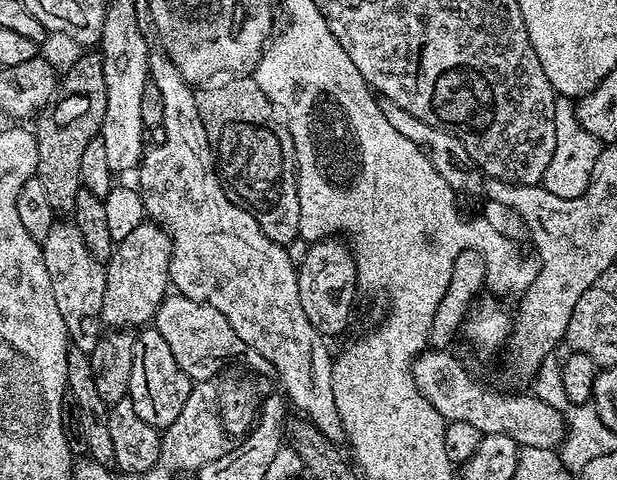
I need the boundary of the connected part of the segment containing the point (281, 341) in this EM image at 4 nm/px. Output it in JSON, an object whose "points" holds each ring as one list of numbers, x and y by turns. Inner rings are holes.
{"points":[[160,50,149,53,149,79,159,86,159,94,163,97,163,122,161,128,165,137,161,144,148,149,141,157,139,173,141,184,139,191,145,203,146,217,156,223,167,226,169,237,173,239,171,262,169,263,169,278,172,287,180,295,191,298,195,302,203,302,215,306,223,318,259,354,263,354,271,365,272,371,277,371,281,378,284,395,288,403,298,408,300,415,309,419,322,434,331,441,342,439,343,429,339,410,335,406,333,393,333,361,329,356,326,337,321,335,311,322,307,322,307,313,299,303,299,282,295,262,289,257,288,251,282,245,271,242,267,234,235,202,227,198,225,189,221,186,221,178,217,175,213,148,209,145,207,130,203,130,203,118,199,118,199,106,194,89,175,70,175,64,167,54]]}

